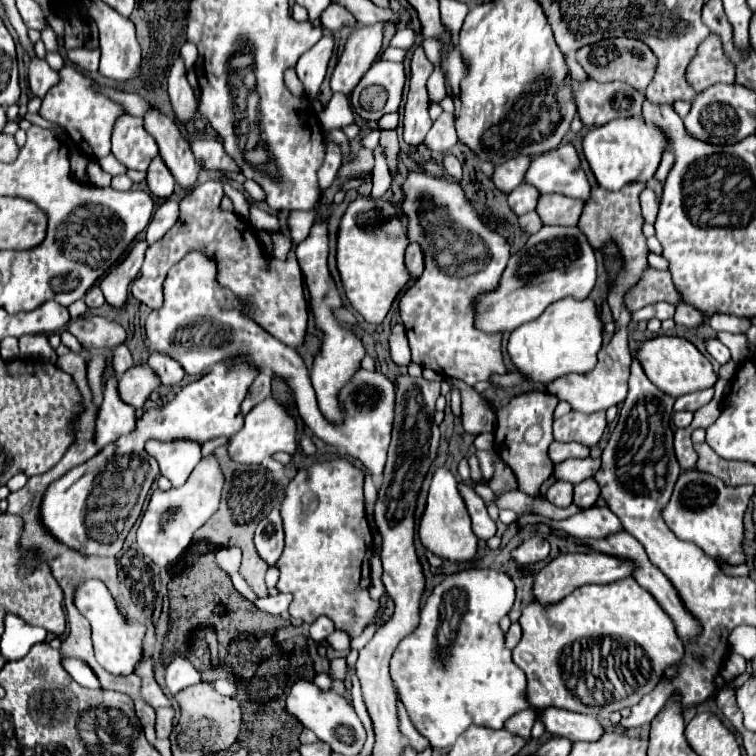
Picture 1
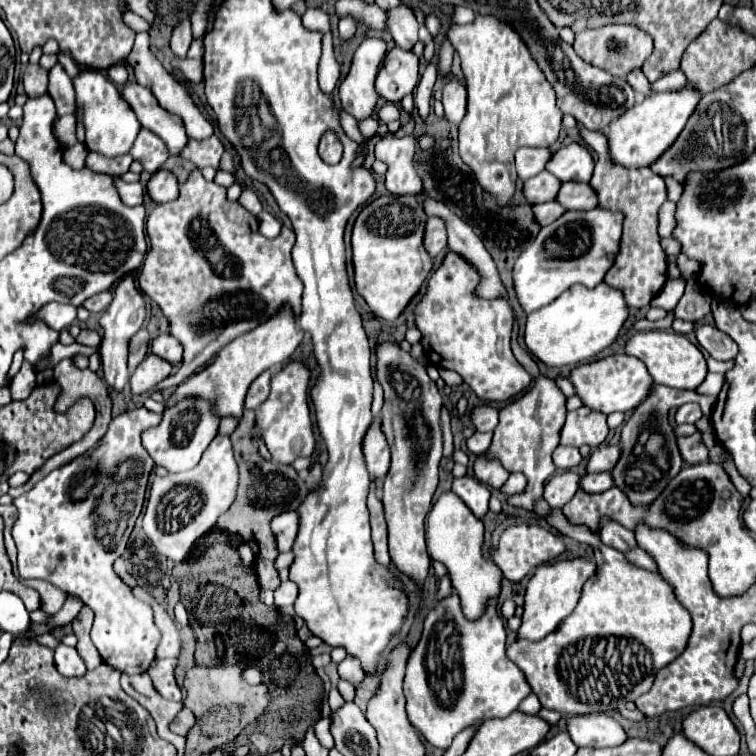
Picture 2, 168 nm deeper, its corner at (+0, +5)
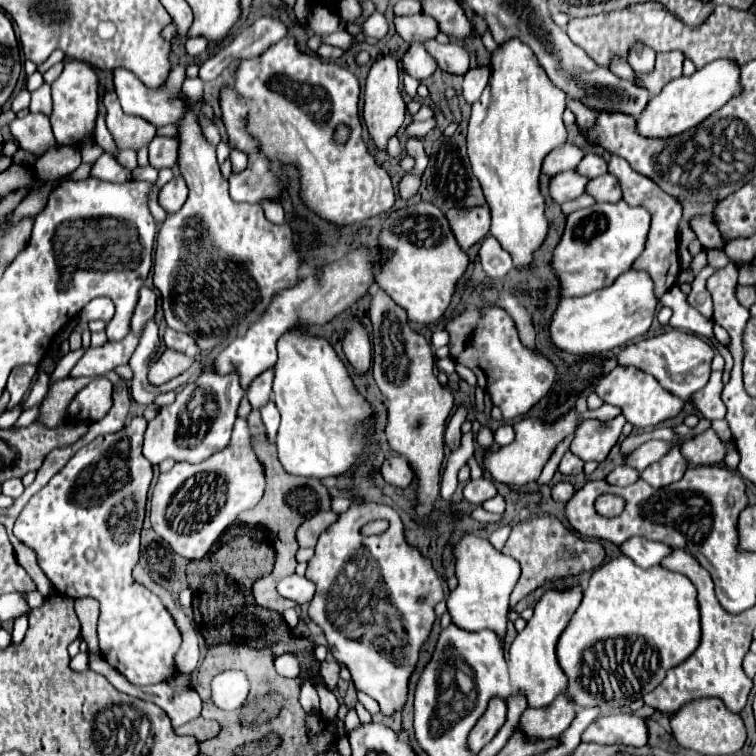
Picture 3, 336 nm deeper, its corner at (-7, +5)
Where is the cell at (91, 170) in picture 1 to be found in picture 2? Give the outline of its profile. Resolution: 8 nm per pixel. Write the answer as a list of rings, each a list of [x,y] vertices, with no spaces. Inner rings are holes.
[[[121,178],[115,180],[115,186],[121,194],[121,200],[127,204],[127,206],[139,206],[143,204],[143,186],[141,184],[129,184],[129,182],[123,182]]]

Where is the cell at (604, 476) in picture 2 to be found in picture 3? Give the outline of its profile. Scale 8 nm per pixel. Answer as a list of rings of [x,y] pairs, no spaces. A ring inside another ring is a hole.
[[[624,466],[614,468],[606,476],[606,482],[612,486],[628,486],[628,484],[634,484],[636,480],[638,480],[638,472],[634,468],[624,468]]]

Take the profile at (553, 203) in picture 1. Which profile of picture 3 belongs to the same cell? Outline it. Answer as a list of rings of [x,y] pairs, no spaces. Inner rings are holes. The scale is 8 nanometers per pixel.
[[[604,174],[604,176],[598,176],[598,178],[592,178],[588,184],[586,184],[586,190],[584,190],[588,196],[592,196],[596,202],[618,202],[622,198],[622,192],[620,192],[620,186],[618,186],[618,180],[610,174]]]

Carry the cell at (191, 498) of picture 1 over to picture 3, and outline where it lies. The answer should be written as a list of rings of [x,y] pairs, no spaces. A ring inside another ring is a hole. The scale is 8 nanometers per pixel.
[[[238,418],[230,444],[200,464],[178,462],[166,474],[160,474],[154,492],[150,522],[154,532],[164,538],[172,550],[188,560],[200,560],[210,546],[230,526],[242,510],[258,504],[264,494],[264,470],[250,448],[246,420]]]

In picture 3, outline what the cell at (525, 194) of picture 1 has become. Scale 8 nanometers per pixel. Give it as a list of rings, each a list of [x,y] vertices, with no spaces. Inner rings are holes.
[[[576,170],[560,172],[548,184],[550,198],[556,200],[558,204],[562,204],[566,200],[572,200],[572,198],[578,198],[580,194],[584,194],[584,184],[586,182],[588,182],[588,178],[576,174]]]

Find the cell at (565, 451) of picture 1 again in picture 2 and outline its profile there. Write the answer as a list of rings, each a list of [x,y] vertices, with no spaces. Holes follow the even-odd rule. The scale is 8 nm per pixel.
[[[557,446],[555,452],[553,452],[553,462],[555,462],[555,466],[561,468],[561,470],[575,468],[575,466],[579,466],[581,460],[583,460],[583,458],[581,458],[579,450],[573,448],[573,446]]]

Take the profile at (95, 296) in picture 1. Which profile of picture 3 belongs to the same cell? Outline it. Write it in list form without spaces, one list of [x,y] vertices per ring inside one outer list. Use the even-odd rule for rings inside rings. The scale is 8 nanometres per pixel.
[[[94,298],[90,300],[78,314],[80,322],[90,322],[90,320],[104,320],[110,322],[114,316],[114,304],[108,298]]]

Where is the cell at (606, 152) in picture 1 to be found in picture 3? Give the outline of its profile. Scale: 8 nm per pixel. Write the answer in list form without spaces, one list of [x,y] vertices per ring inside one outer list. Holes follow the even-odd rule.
[[[714,60],[696,70],[692,76],[680,76],[672,80],[668,86],[662,88],[660,94],[650,98],[648,106],[638,116],[636,120],[638,134],[644,138],[670,138],[694,128],[712,112],[722,108],[732,96],[736,96],[736,92],[740,90],[738,76],[740,68],[736,64],[728,60]]]

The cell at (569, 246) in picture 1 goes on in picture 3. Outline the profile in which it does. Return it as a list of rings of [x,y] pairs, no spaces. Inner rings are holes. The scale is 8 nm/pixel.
[[[596,202],[590,208],[576,210],[566,218],[564,232],[560,242],[552,252],[552,270],[560,280],[560,298],[584,296],[588,292],[606,288],[632,266],[632,260],[644,250],[644,236],[650,228],[648,210],[624,204],[600,204]]]

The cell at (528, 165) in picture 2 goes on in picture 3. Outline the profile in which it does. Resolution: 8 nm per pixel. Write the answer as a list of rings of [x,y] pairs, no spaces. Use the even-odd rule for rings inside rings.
[[[562,144],[562,146],[558,146],[558,148],[554,148],[552,152],[546,154],[546,158],[542,162],[542,174],[554,176],[558,172],[572,170],[582,160],[582,156],[584,156],[584,152],[578,146]]]

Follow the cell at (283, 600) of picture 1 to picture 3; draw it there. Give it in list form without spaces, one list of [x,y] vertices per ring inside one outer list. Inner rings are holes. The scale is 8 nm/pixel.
[[[292,574],[292,576],[278,582],[278,592],[280,592],[280,596],[284,596],[288,600],[294,600],[296,604],[302,606],[302,604],[312,600],[314,584],[310,580],[306,580],[304,576]]]

